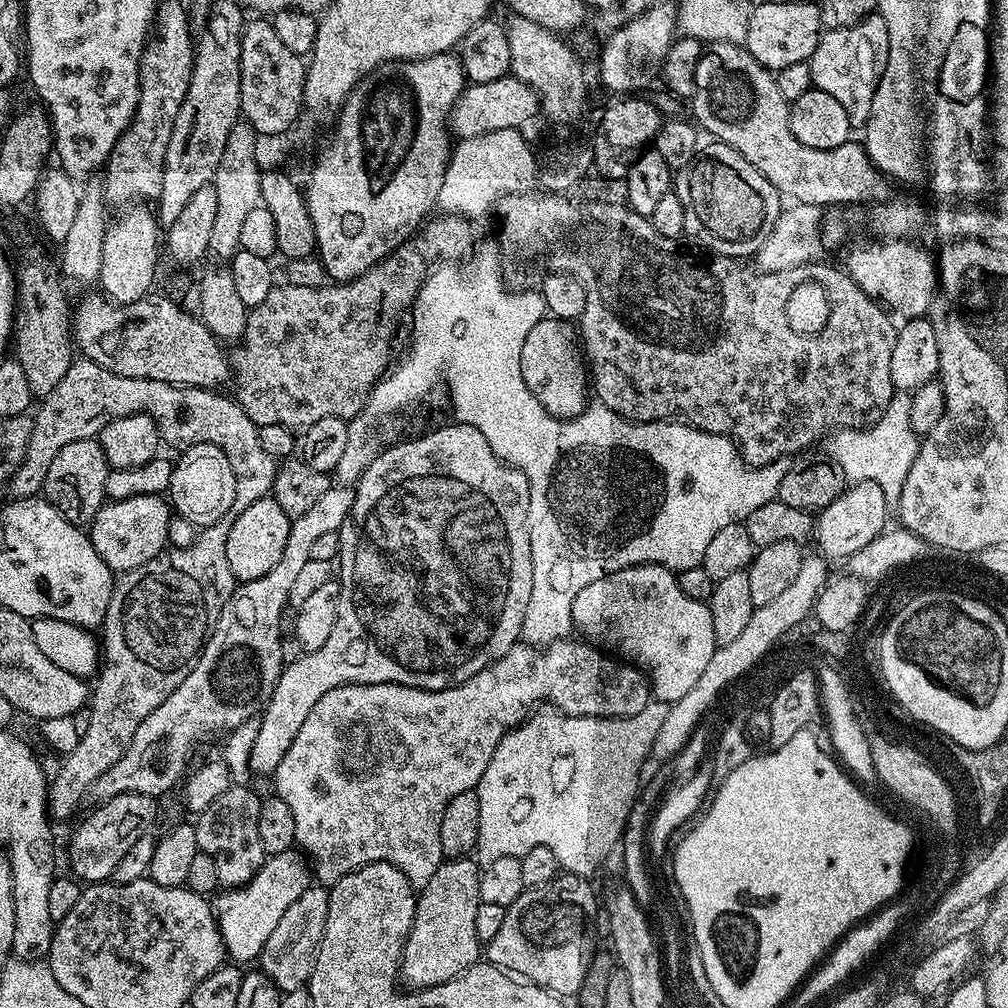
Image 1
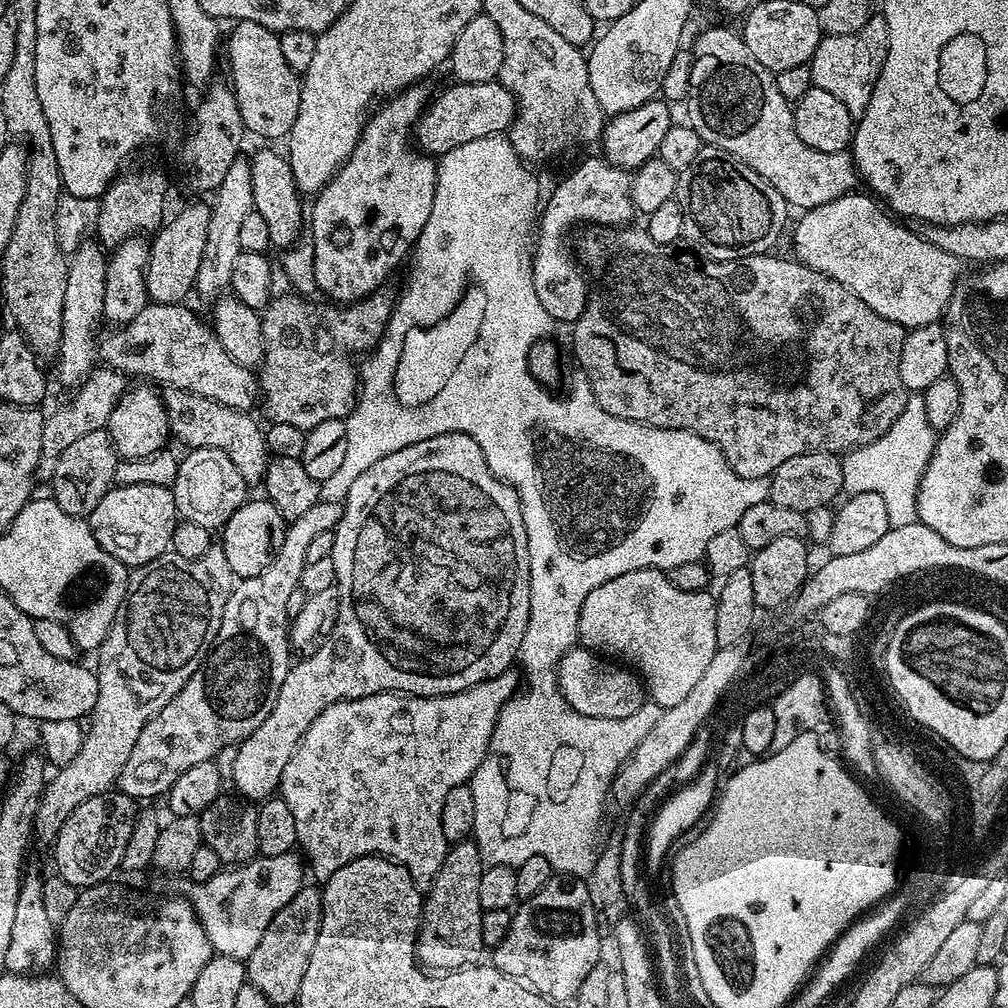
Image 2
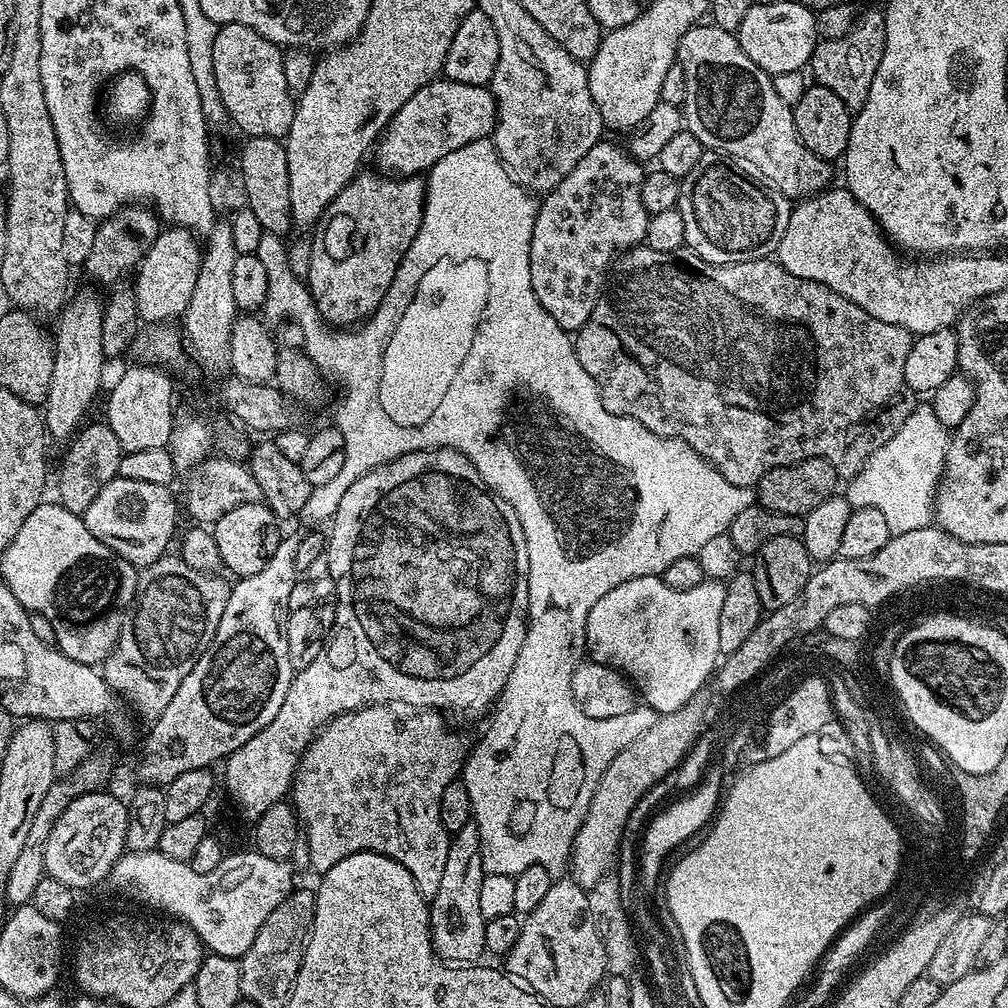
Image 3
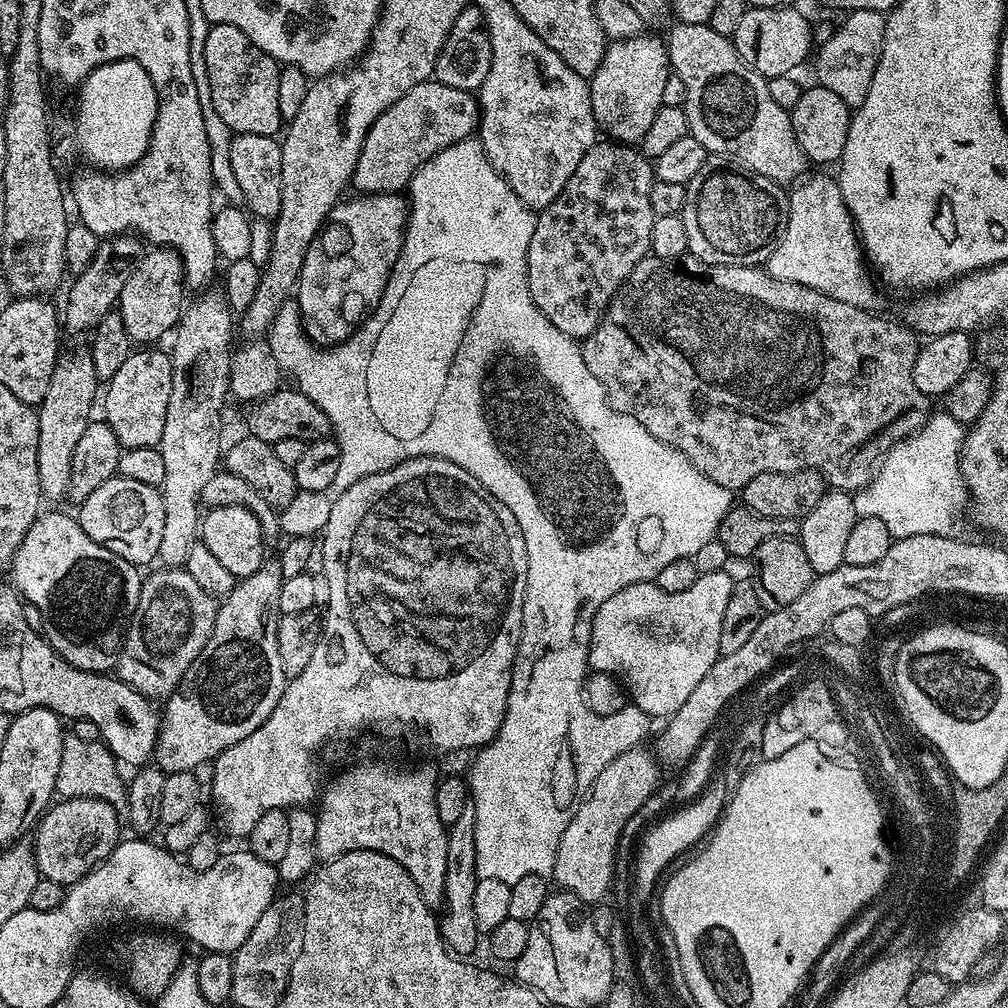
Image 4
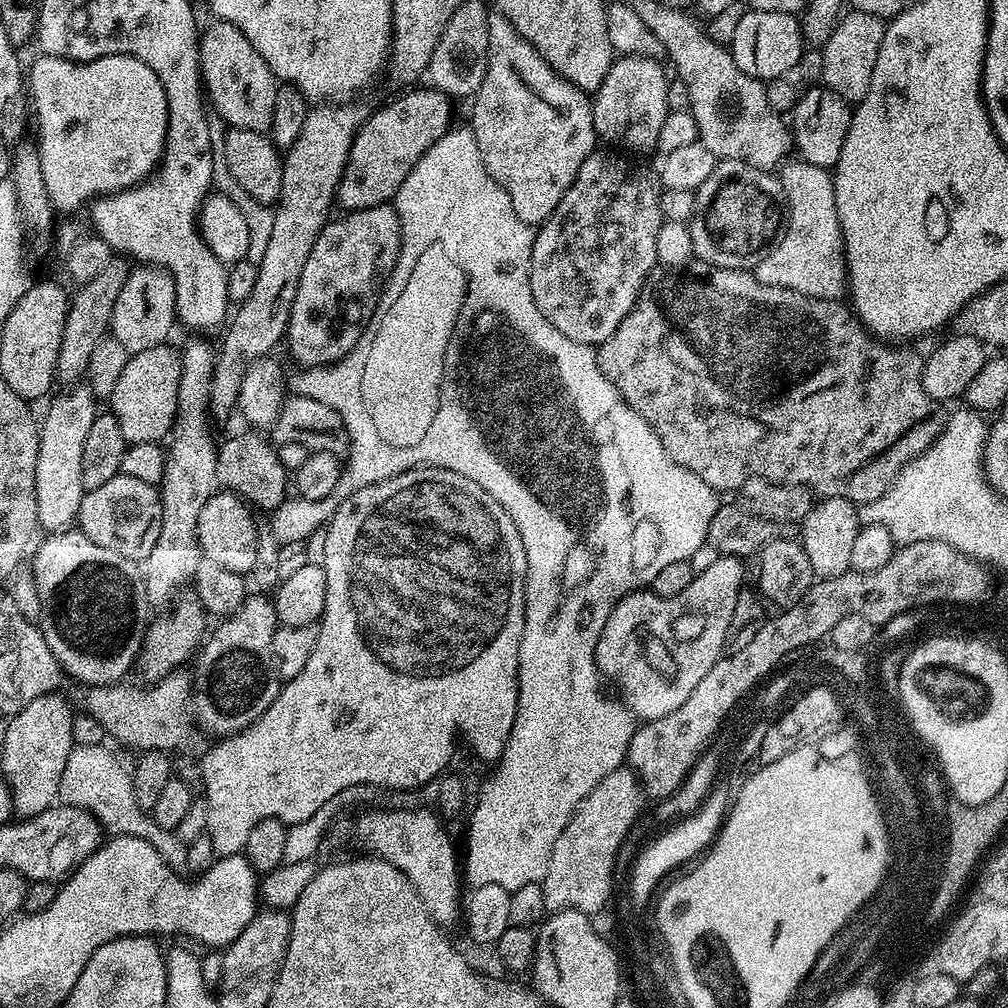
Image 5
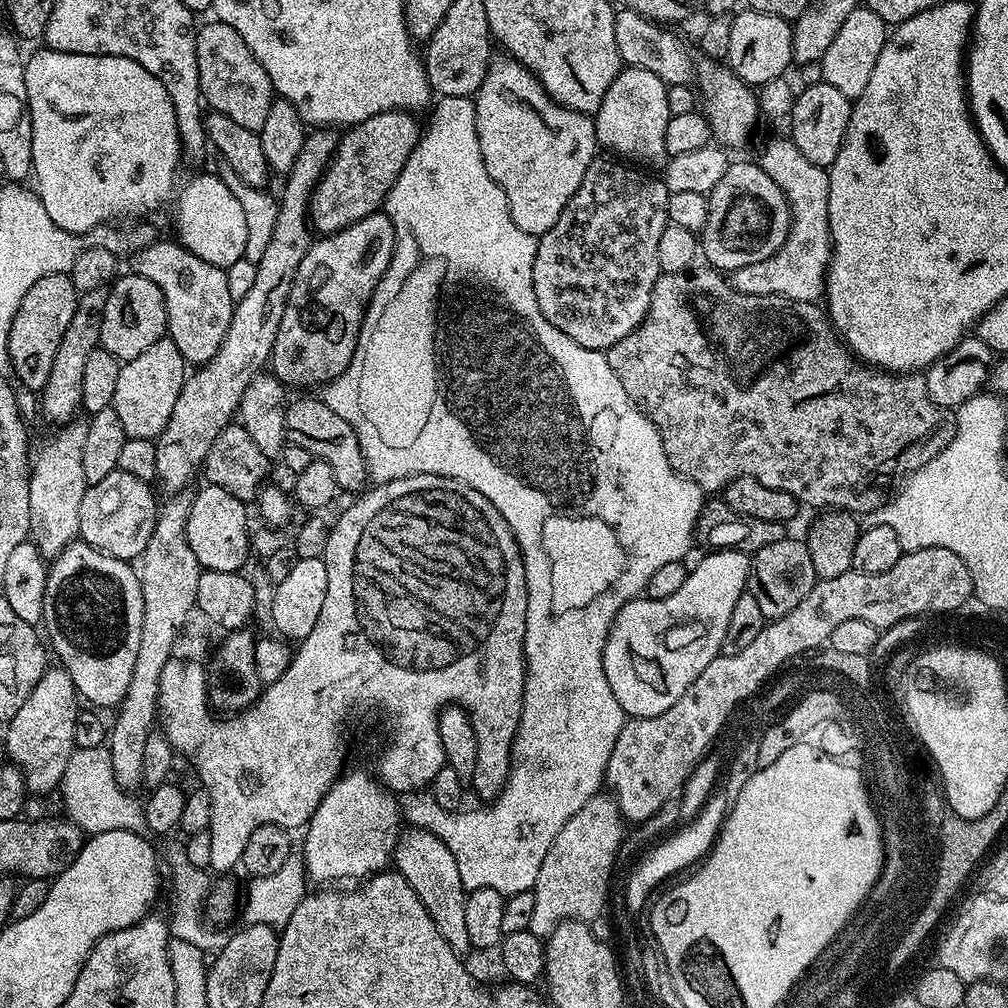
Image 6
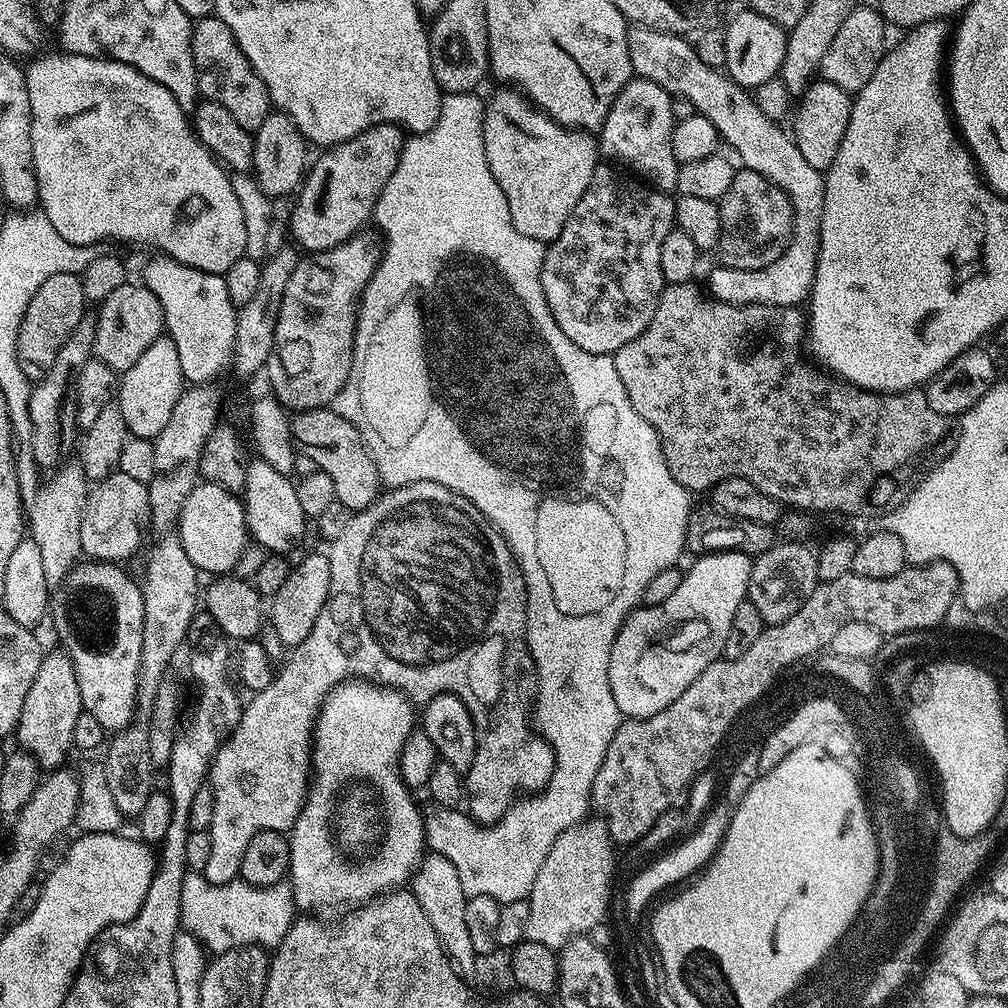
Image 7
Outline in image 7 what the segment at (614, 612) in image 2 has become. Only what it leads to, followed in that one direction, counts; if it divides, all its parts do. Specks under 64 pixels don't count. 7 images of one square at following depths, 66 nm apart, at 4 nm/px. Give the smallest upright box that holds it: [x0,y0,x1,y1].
[610,552,753,720]

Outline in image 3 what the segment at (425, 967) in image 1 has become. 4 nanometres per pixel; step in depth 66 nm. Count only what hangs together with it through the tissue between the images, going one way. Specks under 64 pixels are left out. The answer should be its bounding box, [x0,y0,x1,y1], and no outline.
[428,822,485,962]

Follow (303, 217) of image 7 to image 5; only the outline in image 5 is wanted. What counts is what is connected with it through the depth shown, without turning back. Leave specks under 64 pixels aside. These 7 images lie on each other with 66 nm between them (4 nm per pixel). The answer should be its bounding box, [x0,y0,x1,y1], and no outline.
[336,86,454,212]

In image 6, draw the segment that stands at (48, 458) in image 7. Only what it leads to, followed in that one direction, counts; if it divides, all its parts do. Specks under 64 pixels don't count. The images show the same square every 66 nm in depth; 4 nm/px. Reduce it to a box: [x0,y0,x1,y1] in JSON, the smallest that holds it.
[38,288,107,426]

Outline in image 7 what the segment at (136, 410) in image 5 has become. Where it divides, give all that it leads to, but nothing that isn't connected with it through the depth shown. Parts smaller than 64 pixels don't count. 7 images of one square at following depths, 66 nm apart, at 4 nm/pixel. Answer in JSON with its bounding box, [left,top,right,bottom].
[118,334,186,441]

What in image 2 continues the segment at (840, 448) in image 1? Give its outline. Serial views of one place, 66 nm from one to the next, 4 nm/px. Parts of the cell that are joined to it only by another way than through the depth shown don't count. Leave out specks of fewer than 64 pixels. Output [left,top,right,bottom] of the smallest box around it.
[843,395,937,528]

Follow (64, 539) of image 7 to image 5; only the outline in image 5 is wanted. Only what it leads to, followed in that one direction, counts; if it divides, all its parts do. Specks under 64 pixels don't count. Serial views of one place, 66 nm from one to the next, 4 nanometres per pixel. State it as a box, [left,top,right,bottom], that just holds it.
[34,382,98,534]

